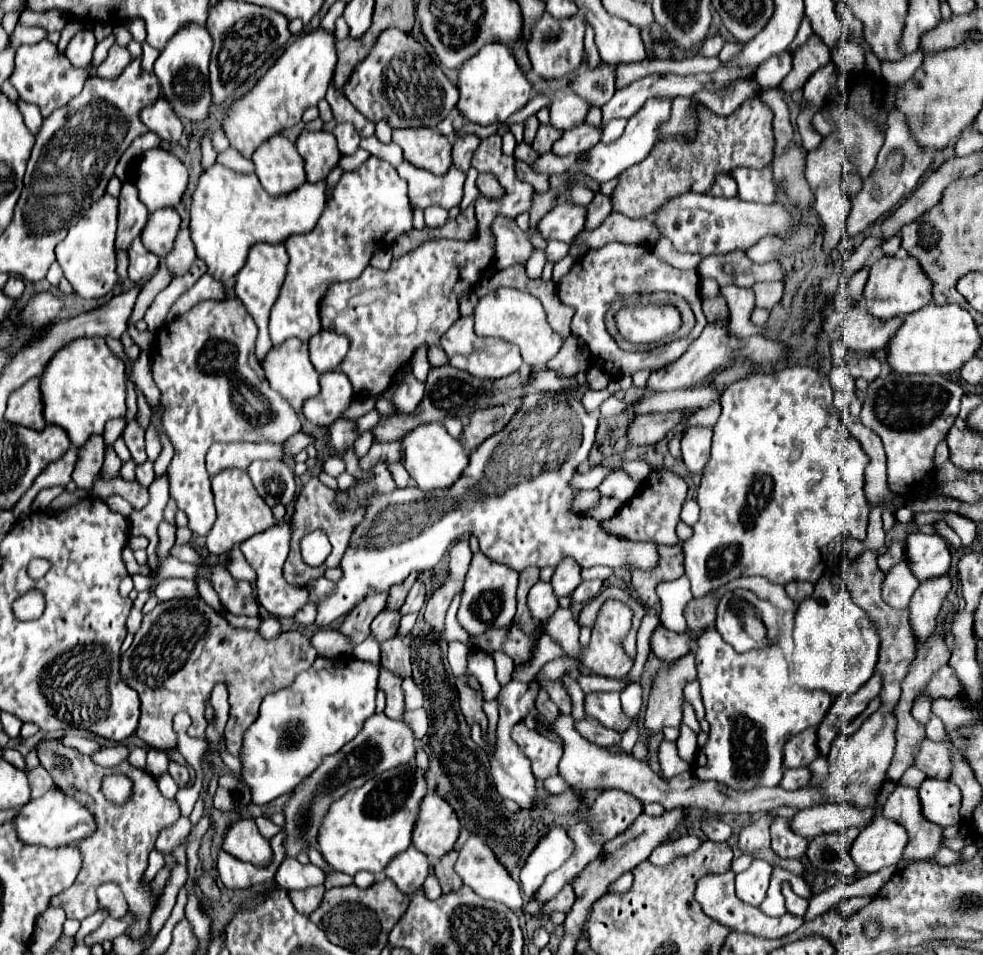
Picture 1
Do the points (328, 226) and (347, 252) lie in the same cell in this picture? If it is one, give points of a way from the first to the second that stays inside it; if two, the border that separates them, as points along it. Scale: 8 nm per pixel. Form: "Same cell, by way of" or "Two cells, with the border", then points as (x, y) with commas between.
Same cell, by way of (333, 248)

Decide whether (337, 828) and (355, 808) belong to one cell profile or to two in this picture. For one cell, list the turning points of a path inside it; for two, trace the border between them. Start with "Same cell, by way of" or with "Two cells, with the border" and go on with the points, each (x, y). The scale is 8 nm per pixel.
Same cell, by way of (350, 817)

